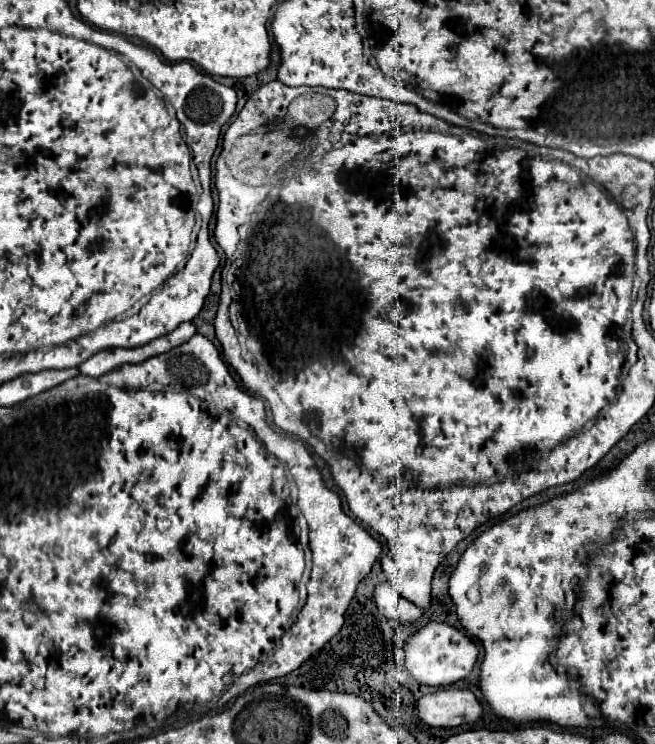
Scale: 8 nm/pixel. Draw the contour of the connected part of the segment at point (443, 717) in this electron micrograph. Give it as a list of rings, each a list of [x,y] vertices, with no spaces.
[[[448,687],[432,695],[424,695],[418,703],[418,717],[430,727],[460,727],[466,723],[476,723],[482,719],[484,711],[480,701],[470,689]]]

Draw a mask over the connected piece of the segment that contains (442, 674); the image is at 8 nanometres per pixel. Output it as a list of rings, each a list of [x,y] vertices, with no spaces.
[[[430,621],[428,625],[420,627],[416,635],[412,635],[404,645],[404,665],[410,675],[424,685],[442,689],[454,685],[460,679],[466,679],[478,661],[478,647],[456,627],[446,623]]]

